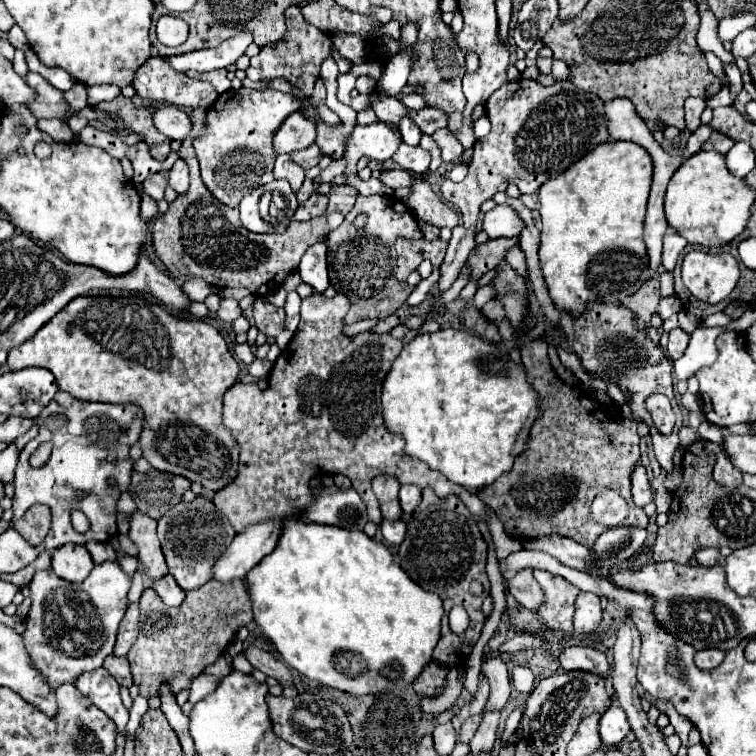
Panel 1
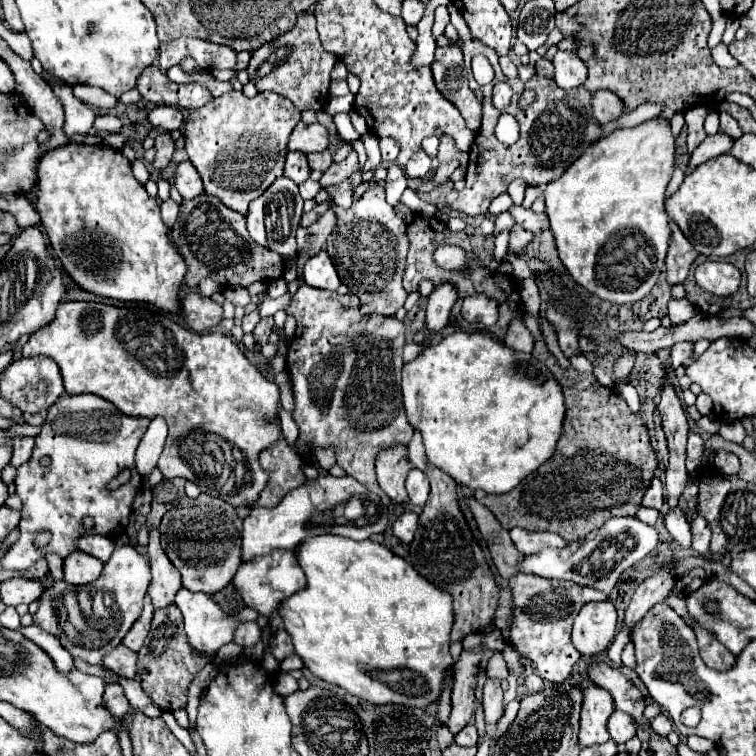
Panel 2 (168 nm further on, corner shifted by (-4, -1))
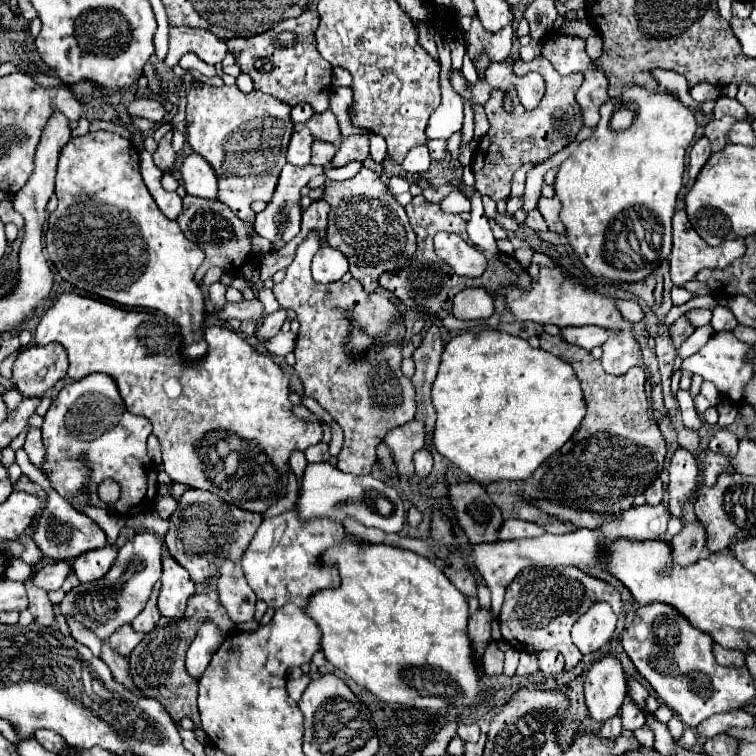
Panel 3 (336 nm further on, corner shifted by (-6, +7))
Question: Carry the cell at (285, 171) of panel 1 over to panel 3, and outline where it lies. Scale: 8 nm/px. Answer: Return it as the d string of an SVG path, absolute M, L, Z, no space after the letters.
M300 130L292 134L290 146L288 146L288 162L296 166L306 166L310 162L310 146L314 138L308 130Z

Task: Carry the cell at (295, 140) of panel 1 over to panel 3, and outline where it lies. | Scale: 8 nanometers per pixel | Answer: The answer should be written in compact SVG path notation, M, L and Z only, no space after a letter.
M324 110L322 114L314 112L308 122L294 126L294 130L302 130L302 128L308 128L314 138L324 140L324 142L332 142L336 146L342 140L342 134L338 130L338 122L336 122L336 116L332 114L332 110Z

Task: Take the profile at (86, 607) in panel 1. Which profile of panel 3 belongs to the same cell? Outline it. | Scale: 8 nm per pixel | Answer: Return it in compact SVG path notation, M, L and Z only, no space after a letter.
M138 532L132 540L128 540L128 544L120 548L114 566L104 578L82 584L80 588L74 588L66 594L66 598L60 602L62 614L74 616L100 640L108 640L108 636L116 632L116 628L132 622L144 610L144 604L148 602L150 592L162 574L162 546L164 540L154 532Z

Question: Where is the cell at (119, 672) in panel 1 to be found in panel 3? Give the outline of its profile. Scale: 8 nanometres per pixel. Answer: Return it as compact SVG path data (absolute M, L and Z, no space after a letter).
M124 624L122 628L118 628L112 636L110 636L110 644L112 648L116 648L116 652L120 652L122 656L130 656L130 652L136 648L136 644L144 638L142 632L134 632L130 624Z

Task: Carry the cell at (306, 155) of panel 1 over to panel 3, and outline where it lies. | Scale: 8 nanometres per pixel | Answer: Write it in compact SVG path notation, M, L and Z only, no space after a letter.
M314 140L312 144L312 160L310 164L314 166L322 166L322 168L328 168L332 158L336 154L336 146L330 144L330 142L322 142L322 140Z

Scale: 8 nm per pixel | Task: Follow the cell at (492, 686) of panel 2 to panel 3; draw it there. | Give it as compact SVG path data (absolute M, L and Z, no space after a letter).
M490 638L486 650L484 650L484 672L488 676L500 676L502 674L502 662L504 662L504 652L498 648L498 640Z

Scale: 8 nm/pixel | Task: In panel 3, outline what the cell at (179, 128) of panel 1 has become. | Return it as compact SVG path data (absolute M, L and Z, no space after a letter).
M138 98L134 102L130 102L130 106L126 108L130 116L138 116L138 118L146 118L150 122L162 124L162 118L166 114L162 102L158 100L150 100L150 98Z

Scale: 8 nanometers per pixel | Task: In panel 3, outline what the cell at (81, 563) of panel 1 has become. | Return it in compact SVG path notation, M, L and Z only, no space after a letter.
M104 546L92 552L86 552L84 556L78 556L74 560L74 572L80 582L94 582L100 580L114 564L118 556L116 546Z

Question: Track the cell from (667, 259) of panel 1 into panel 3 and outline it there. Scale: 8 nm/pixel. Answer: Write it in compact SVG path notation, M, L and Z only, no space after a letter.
M678 210L674 214L672 226L674 226L674 232L672 232L672 252L670 252L670 278L672 278L674 286L682 286L688 280L694 280L696 274L702 268L726 268L734 260L742 258L744 252L746 252L746 244L744 244L742 238L740 240L726 240L720 246L708 246L696 234L696 230L692 228L692 224L690 224L690 220L688 220L688 216L686 216L684 210Z

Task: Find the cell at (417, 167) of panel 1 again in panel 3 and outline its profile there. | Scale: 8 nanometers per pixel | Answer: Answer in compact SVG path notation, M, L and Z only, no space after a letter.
M416 146L408 152L408 156L404 158L402 162L402 168L408 172L408 174L422 174L426 172L430 166L430 154L428 154L428 148L426 146Z

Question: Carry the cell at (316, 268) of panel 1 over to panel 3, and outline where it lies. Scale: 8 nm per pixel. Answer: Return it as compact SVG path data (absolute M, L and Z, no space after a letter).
M326 244L316 252L312 260L312 276L316 282L330 284L340 280L346 272L348 272L348 260L340 250Z

